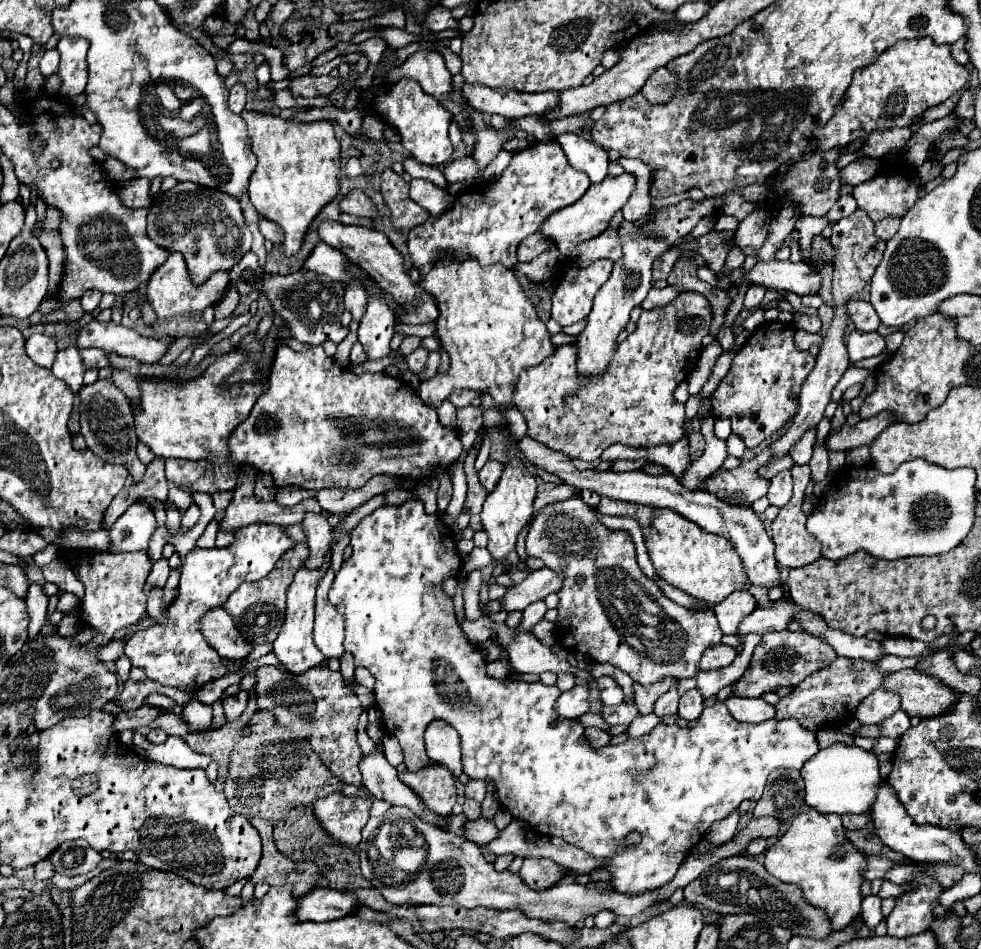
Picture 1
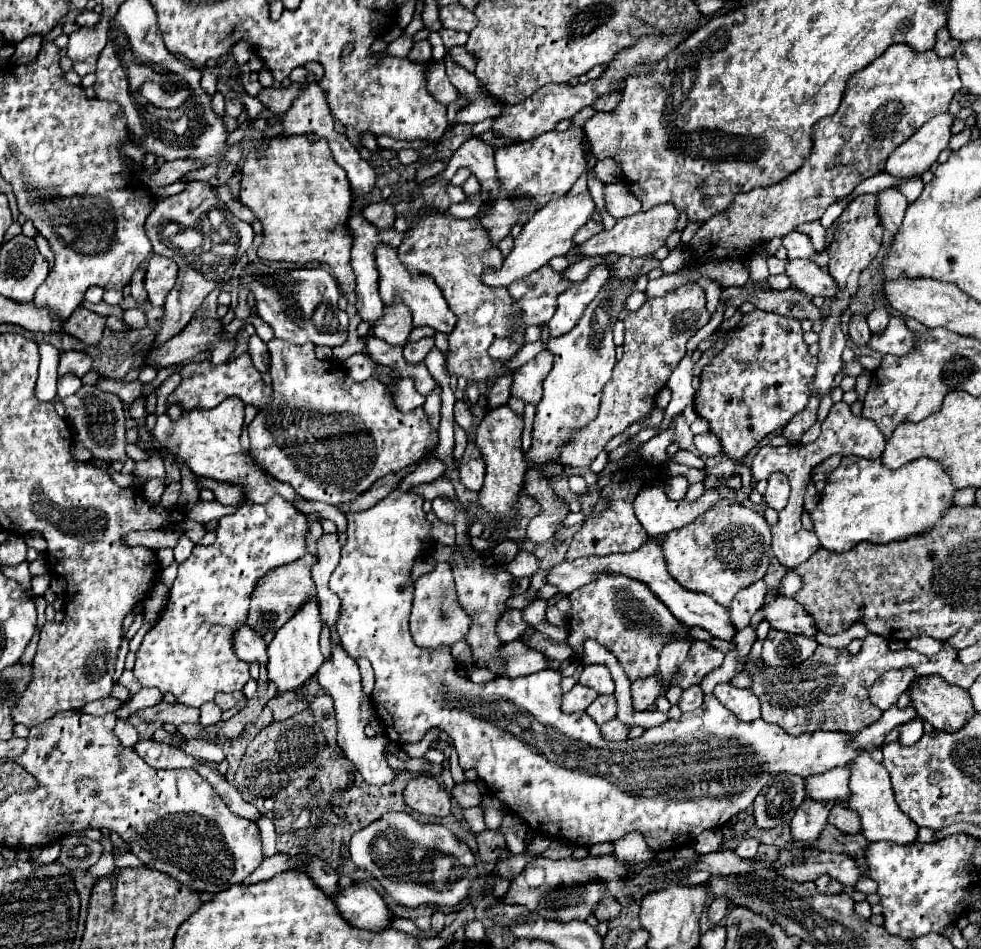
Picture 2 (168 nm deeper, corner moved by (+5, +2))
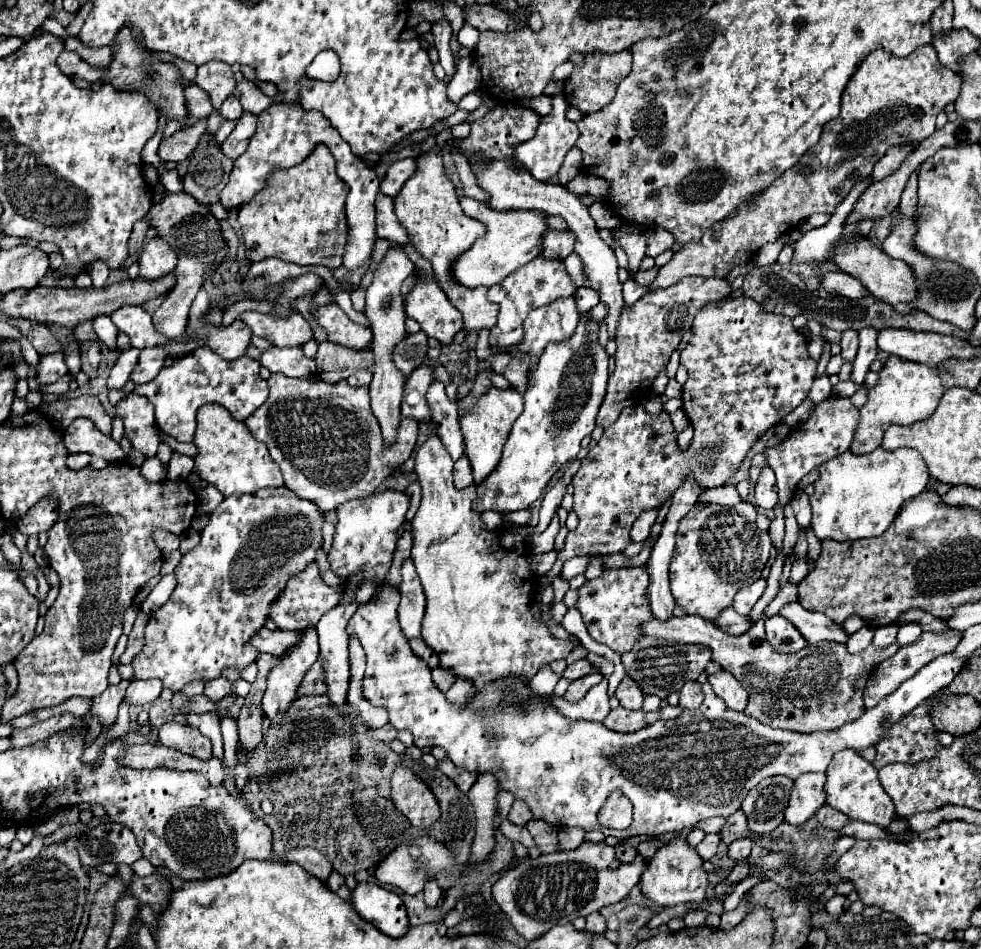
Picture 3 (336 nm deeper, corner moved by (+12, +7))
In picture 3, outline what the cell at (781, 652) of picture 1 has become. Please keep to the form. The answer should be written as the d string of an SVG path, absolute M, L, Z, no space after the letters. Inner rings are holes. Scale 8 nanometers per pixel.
M772 615L766 619L766 637L780 653L794 653L808 645L800 631L796 631L796 627L782 615Z

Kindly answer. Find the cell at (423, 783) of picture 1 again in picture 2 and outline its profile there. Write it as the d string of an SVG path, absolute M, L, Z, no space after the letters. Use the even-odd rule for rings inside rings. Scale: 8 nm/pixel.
M421 774L417 778L411 778L403 796L405 802L421 814L447 816L451 812L451 798L433 776Z

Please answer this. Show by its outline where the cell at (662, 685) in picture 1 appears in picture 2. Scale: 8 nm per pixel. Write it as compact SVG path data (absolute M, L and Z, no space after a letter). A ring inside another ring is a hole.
M649 676L647 680L637 680L631 684L633 708L647 710L661 696L661 682L657 676Z

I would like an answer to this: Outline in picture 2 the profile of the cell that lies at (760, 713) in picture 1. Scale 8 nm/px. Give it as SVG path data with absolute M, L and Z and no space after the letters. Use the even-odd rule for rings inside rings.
M719 684L719 686L715 686L713 694L739 720L753 722L753 720L761 718L761 702L751 690L741 690L731 684Z

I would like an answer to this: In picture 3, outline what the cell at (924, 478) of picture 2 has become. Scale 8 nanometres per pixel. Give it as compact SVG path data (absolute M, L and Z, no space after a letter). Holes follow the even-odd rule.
M878 447L868 455L852 455L846 451L820 467L820 477L810 495L812 529L820 541L878 537L890 527L902 503L924 491L928 479L926 461L916 449L900 447L898 451L886 451Z

